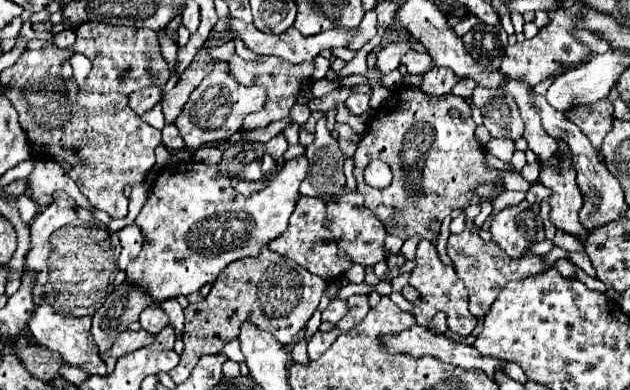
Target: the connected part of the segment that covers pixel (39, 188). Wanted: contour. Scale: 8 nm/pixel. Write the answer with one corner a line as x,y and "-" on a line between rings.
38,159
34,165
30,179
30,189
32,189
32,199
38,203
40,209
46,209
52,203
54,191
62,189
66,191
80,207
94,211
94,205
80,193
80,189
74,185
70,175
60,169
60,165
48,165
48,161

